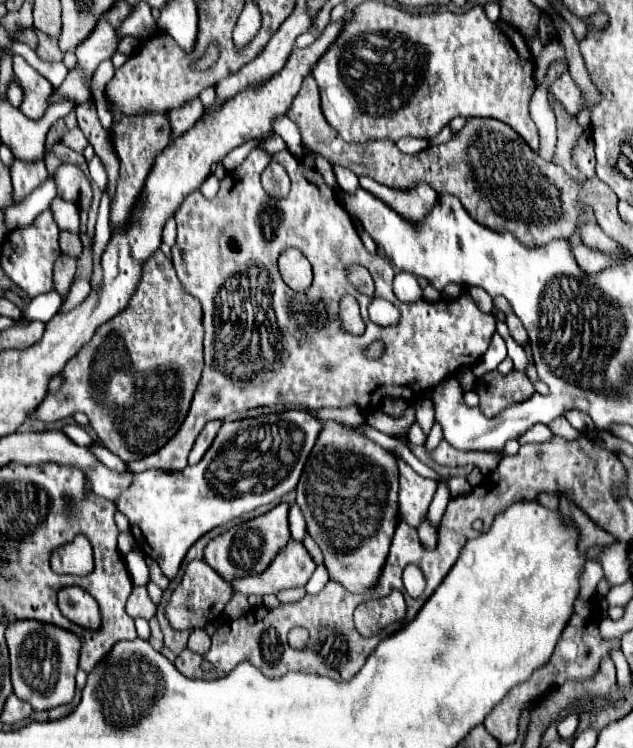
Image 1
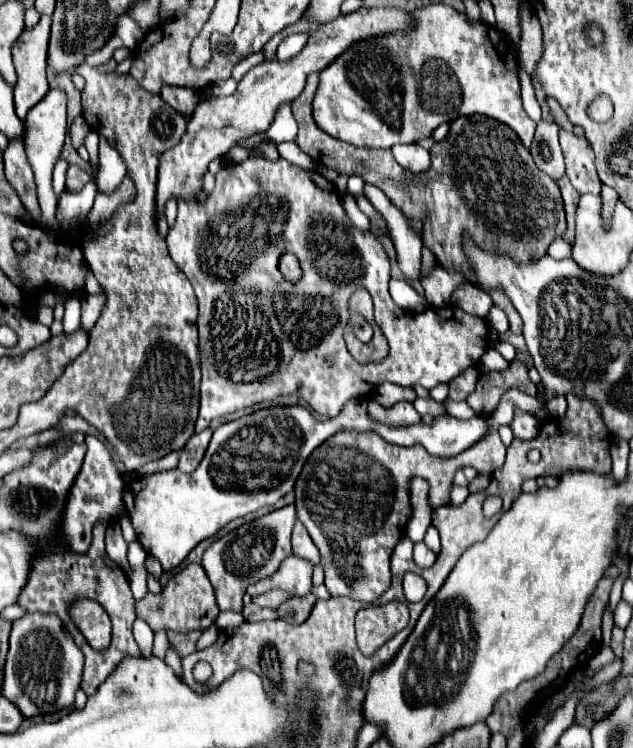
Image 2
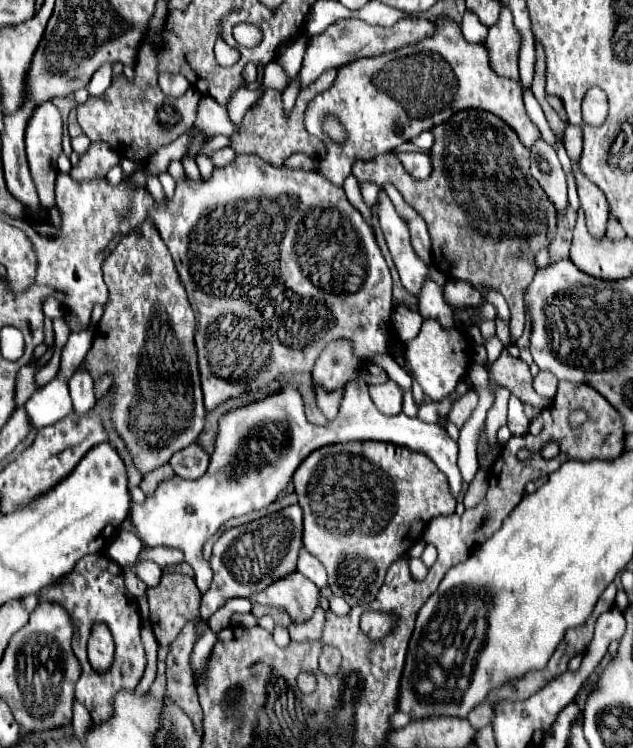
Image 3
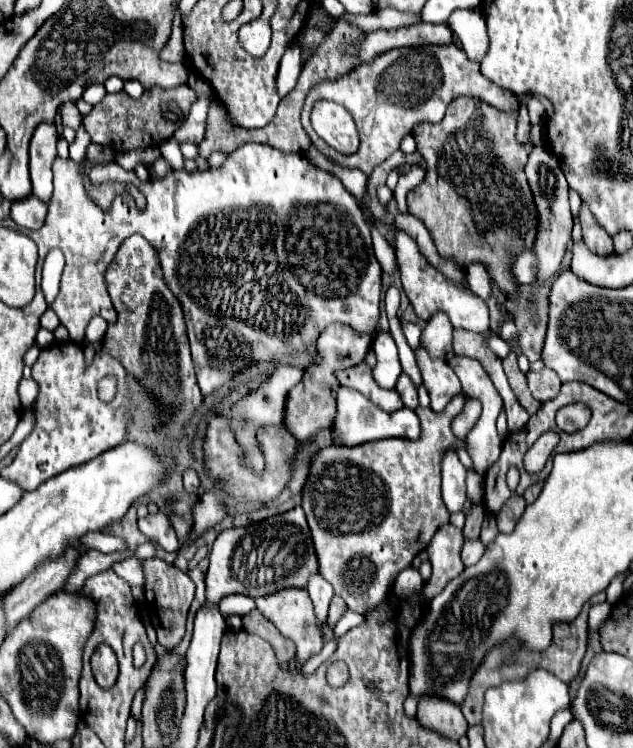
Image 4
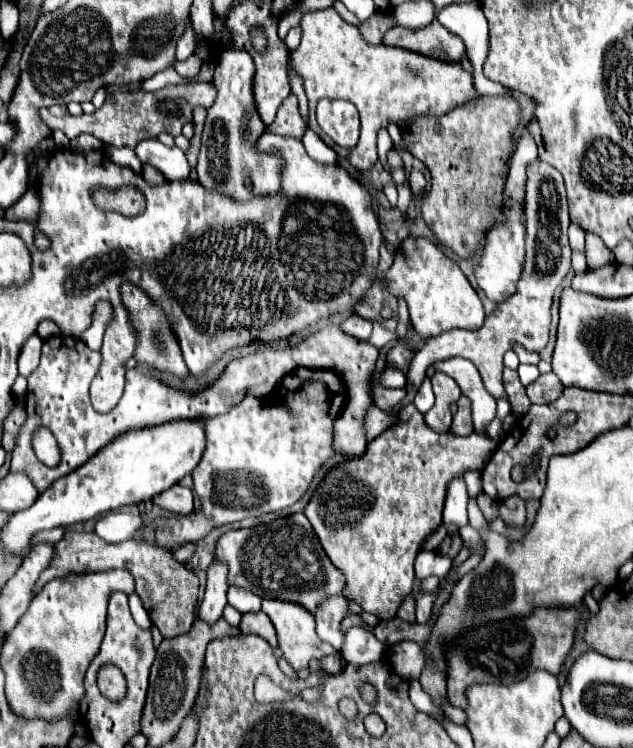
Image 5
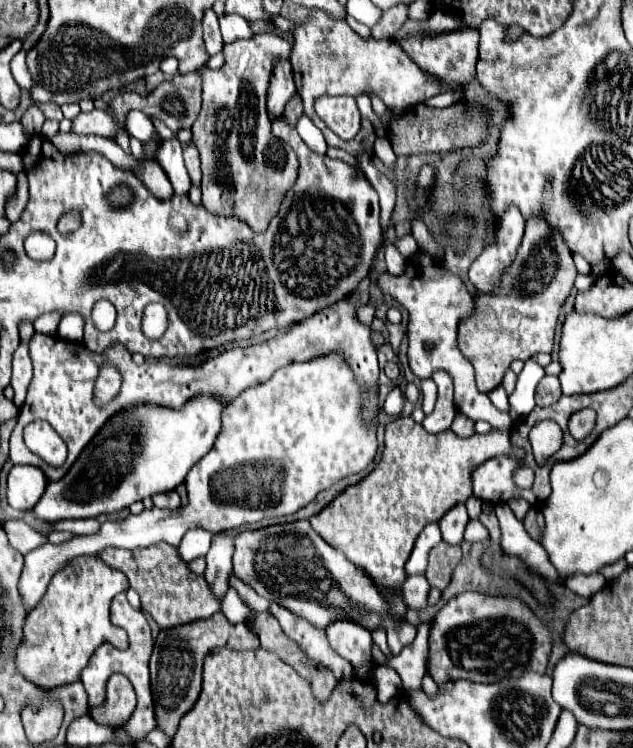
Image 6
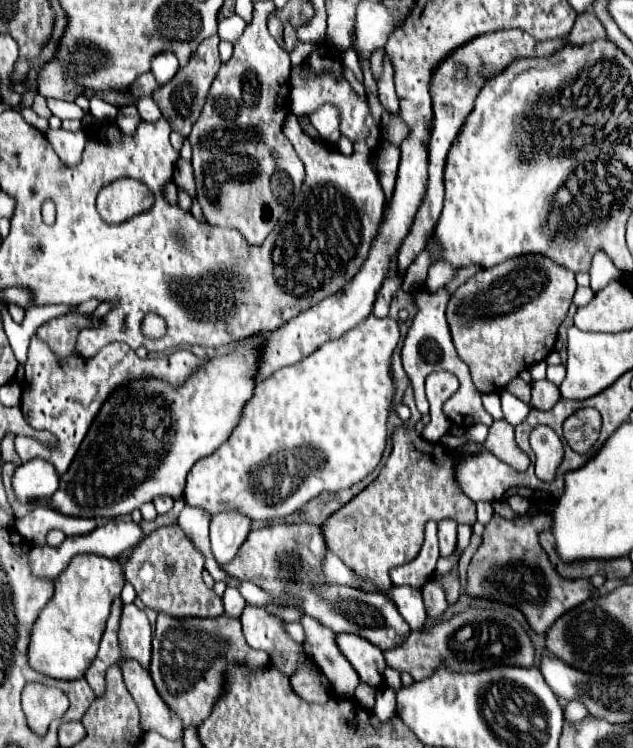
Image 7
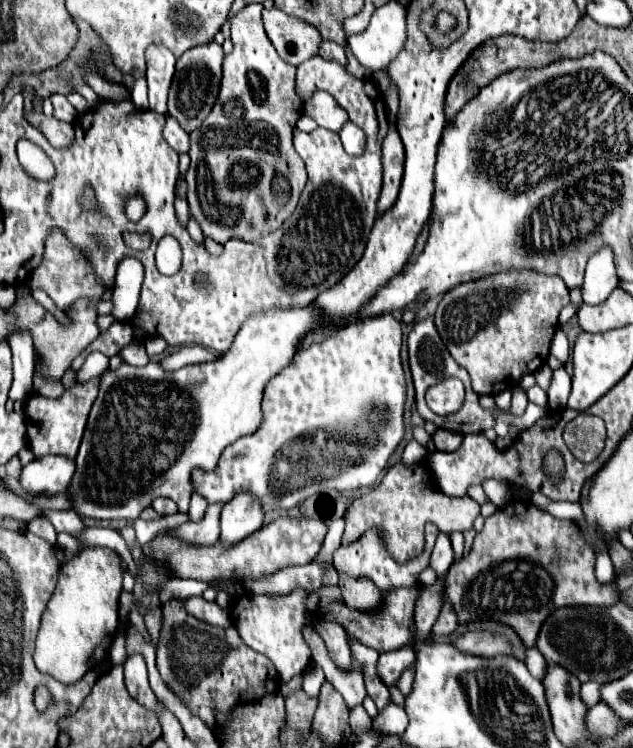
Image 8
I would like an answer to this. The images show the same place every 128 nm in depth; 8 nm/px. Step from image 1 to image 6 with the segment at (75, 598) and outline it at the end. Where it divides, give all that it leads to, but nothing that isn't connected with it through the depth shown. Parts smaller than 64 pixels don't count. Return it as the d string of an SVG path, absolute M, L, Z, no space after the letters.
M112 674L106 682L106 688L108 688L108 698L104 706L92 710L90 716L98 724L108 724L118 728L132 714L132 708L136 706L136 696L132 684L122 674Z

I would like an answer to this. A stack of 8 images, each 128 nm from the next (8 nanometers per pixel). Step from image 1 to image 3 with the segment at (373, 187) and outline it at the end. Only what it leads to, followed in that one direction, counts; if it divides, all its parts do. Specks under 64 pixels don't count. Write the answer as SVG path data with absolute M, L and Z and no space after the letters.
M384 190L378 196L378 220L380 220L380 228L384 232L386 244L390 248L394 266L400 274L400 280L410 294L414 294L414 296L420 294L422 282L428 274L432 274L432 278L434 278L434 282L438 282L438 286L446 284L446 276L440 274L438 270L430 270L430 266L426 266L414 252L414 248L410 244L408 228L406 228L406 224L402 224L402 220L394 212L394 206Z

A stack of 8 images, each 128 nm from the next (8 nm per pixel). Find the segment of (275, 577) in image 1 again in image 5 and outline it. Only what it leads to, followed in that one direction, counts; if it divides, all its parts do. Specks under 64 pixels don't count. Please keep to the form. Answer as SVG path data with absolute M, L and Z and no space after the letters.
M264 598L262 600L262 612L266 612L276 628L278 634L278 648L282 650L284 660L294 668L294 670L302 670L308 668L310 660L318 660L326 654L338 654L332 646L328 646L326 642L320 642L320 638L316 636L314 630L314 616L308 608L304 608L298 602L288 602L288 600L270 600Z

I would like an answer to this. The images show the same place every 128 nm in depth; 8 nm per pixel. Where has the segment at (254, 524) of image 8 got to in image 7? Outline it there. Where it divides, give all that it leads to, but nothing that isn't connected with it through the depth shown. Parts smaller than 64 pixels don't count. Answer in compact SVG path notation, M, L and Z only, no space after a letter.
M216 514L210 520L210 544L212 554L220 566L234 560L236 552L240 550L242 542L246 540L250 532L250 518L228 516L228 514Z

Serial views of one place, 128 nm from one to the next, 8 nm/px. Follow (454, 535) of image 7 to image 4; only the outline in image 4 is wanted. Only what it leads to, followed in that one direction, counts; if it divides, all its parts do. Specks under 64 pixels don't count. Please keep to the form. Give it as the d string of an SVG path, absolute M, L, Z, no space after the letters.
M446 450L442 456L442 496L446 508L454 514L464 508L466 502L466 468L458 460L454 450Z

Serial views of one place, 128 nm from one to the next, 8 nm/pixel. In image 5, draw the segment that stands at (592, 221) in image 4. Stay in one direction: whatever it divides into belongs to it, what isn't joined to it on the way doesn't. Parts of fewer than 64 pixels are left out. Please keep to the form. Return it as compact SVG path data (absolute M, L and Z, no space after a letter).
M586 232L586 260L588 260L588 268L598 268L612 264L616 258L612 250L600 240L600 236Z

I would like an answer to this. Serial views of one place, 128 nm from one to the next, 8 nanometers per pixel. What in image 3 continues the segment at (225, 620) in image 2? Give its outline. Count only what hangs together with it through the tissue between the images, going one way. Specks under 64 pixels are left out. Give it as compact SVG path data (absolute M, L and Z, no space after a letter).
M235 613L232 615L230 622L232 625L238 624L245 628L251 628L258 624L257 619L251 613L246 614Z

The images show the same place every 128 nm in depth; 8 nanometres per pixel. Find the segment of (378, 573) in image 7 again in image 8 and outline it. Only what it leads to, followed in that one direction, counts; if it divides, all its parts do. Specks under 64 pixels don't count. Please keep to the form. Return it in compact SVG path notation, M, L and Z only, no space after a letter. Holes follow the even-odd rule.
M402 460L388 468L382 482L372 488L368 494L354 500L346 510L346 528L342 544L348 546L356 542L370 528L378 528L384 538L384 546L396 562L410 562L424 550L424 526L426 522L438 524L440 532L464 532L470 530L474 520L480 514L480 504L468 496L454 498L446 496L434 484L434 474L428 466L428 460L416 464L404 464ZM338 572L338 586L342 592L342 600L350 608L370 610L376 608L382 600L382 590L370 578L354 578L346 572Z

